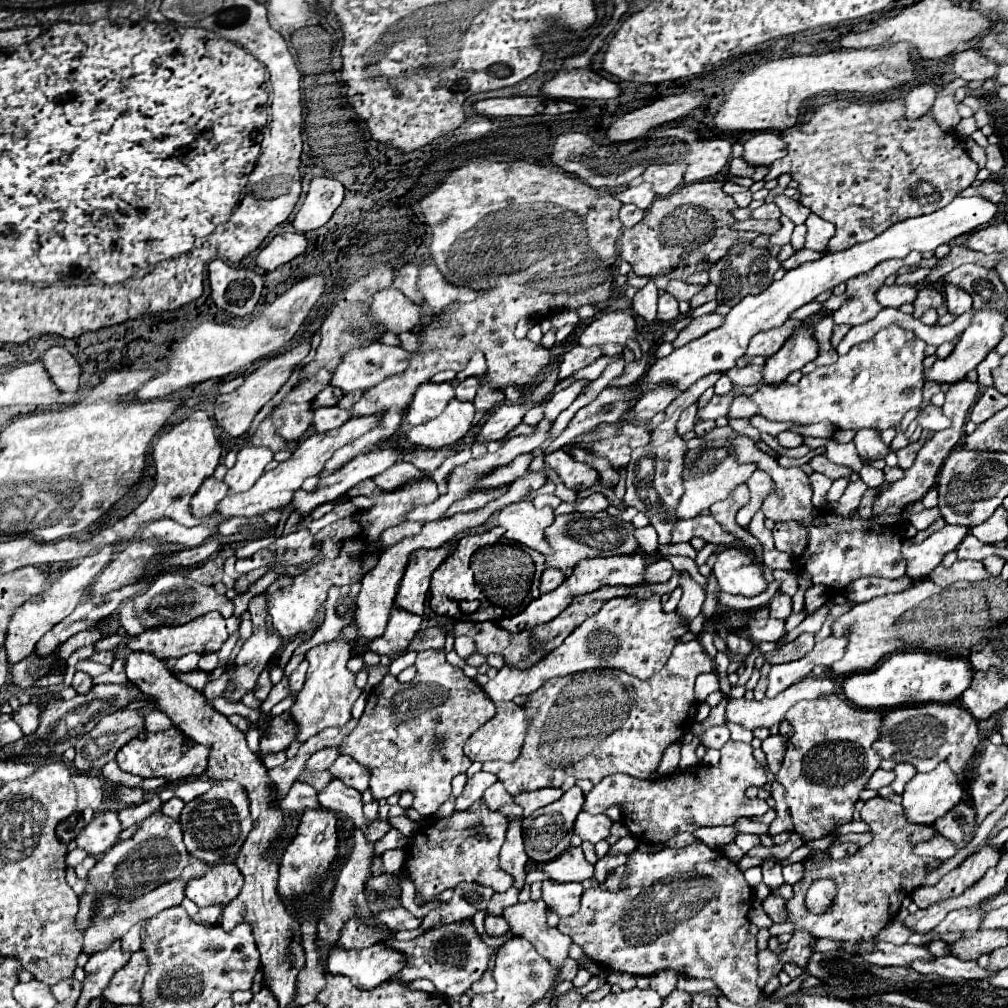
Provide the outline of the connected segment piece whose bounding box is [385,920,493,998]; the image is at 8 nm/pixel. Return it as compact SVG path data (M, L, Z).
M471 920L441 924L437 926L437 930L427 930L409 942L387 938L385 944L399 950L407 958L407 966L397 974L397 980L411 982L417 978L427 978L435 984L439 994L449 998L461 996L473 982L477 982L487 970L489 956L493 954L493 948L481 940Z

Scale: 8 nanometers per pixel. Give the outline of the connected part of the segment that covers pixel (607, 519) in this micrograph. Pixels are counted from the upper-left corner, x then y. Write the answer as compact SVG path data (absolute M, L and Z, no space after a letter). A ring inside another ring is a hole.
M605 510L603 512L571 512L555 516L555 522L547 528L547 544L551 546L553 554L545 556L545 566L561 570L565 576L583 560L583 558L597 558L597 556L615 556L615 554L631 554L637 550L637 540L633 536L633 524L621 522L611 518Z

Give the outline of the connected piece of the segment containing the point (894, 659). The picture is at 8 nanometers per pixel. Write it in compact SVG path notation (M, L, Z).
M895 652L871 672L851 674L843 692L859 708L893 708L901 704L925 704L925 702L955 702L967 690L973 678L969 660L945 658L935 652Z

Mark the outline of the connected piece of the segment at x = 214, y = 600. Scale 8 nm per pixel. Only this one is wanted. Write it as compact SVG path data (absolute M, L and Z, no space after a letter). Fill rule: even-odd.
M167 572L167 574L157 576L145 594L123 602L123 606L119 610L119 624L129 636L139 636L145 630L155 628L155 626L185 624L185 622L189 622L201 614L207 614L211 610L217 610L223 614L223 618L229 618L233 614L233 602L227 596L217 594L211 586L203 586L183 574Z

